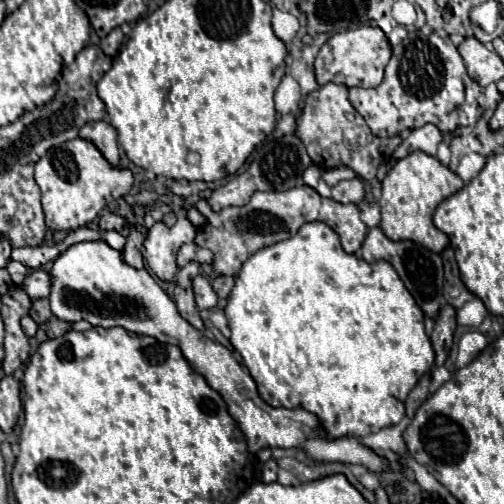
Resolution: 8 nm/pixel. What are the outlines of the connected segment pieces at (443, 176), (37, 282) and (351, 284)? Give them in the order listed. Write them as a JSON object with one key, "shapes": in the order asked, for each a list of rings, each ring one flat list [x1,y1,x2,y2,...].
{"shapes":[[[420,150,408,154,406,158,398,160,396,166,382,180,382,196,378,200,382,208,382,232,390,240,412,240,432,252,442,252,448,246,450,238,434,226,432,214,444,198,456,194,462,186,462,178,454,174,448,166,440,164,438,158]],[[32,270,26,276,22,288,30,296,30,300,46,298,48,296,48,290,50,290,50,274,46,270]],[[318,220,306,222,304,226,300,226,296,236,276,242,274,246,262,248,244,262,242,270,236,276,236,286,230,292,230,300,226,306,226,318,228,318,230,330,232,330,230,342,240,352,246,368,250,370,250,374,258,386,260,396,270,406,284,406,284,408,302,406,304,410,318,414,318,418,322,420,330,438,340,438,340,436,362,438,362,436,378,432,390,424,398,424,404,418,406,396,416,386,420,376,426,374,426,370,430,370,434,364,434,350,432,350,430,338,426,336,426,330,424,330,424,312,420,310,420,306,416,306,416,300,406,290,404,282,400,280,400,276,396,274,392,264,384,262,384,260,368,264,362,258,358,258,356,254,346,254,340,246,336,232,328,224,318,222]]]}

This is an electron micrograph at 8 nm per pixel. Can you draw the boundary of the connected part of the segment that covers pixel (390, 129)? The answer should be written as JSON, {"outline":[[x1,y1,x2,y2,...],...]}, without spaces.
{"outline":[[414,30,394,48,386,66,384,82,376,88,350,88,350,102,362,114,370,130,388,138,424,124,438,126,440,132,452,132,458,126,472,126,486,110,482,88,466,74,464,62,450,38]]}

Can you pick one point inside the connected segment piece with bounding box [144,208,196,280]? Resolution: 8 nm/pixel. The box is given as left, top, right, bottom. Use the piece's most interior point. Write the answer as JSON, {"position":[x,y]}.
{"position":[161,244]}

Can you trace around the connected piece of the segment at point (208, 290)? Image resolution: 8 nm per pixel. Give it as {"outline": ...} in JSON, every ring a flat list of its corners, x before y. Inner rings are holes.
{"outline":[[196,276,196,278,194,278,194,294,196,294,196,306,198,306,200,310,214,308,216,302,218,302,216,292,212,290,210,282,208,282,204,276]]}

